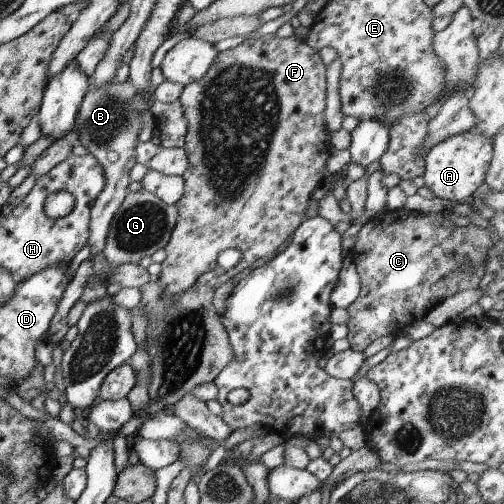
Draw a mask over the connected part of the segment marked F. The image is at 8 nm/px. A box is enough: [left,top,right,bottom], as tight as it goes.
[156,34,333,298]

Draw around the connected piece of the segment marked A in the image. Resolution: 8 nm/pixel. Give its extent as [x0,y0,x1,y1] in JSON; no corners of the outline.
[422,129,493,202]

